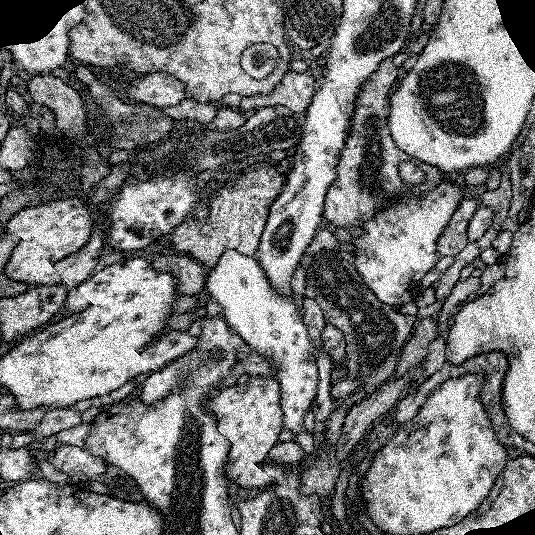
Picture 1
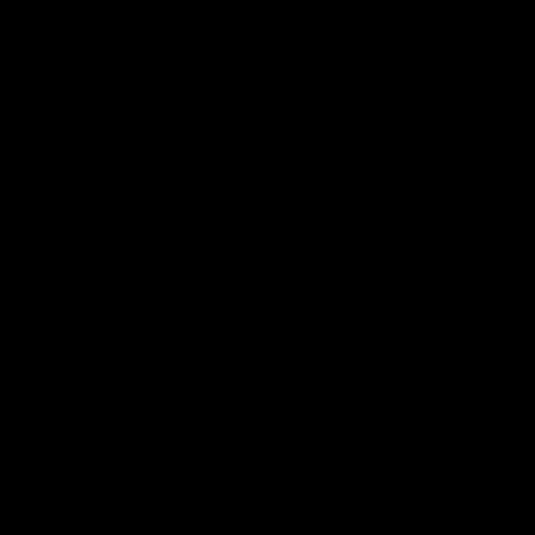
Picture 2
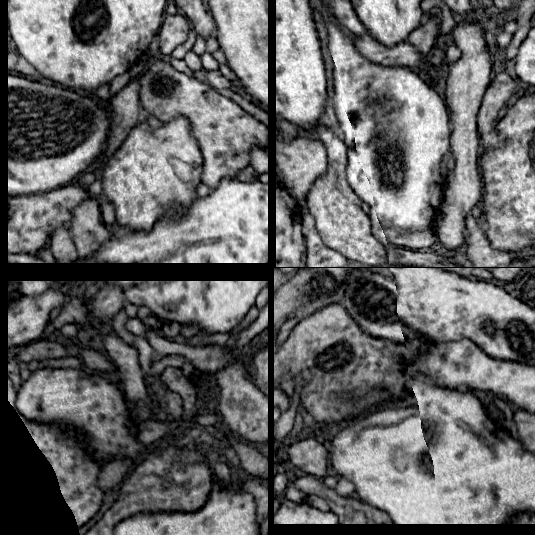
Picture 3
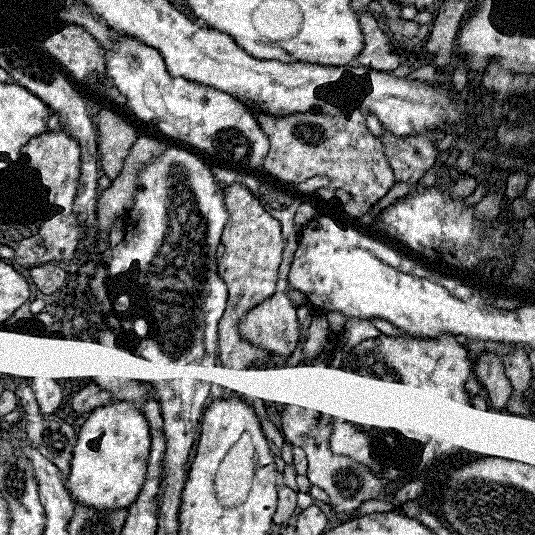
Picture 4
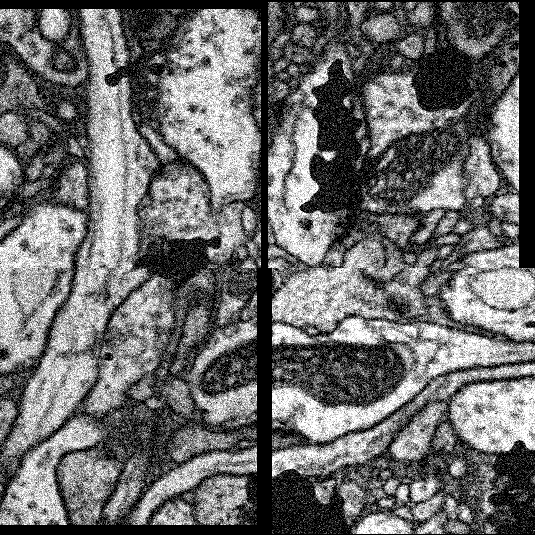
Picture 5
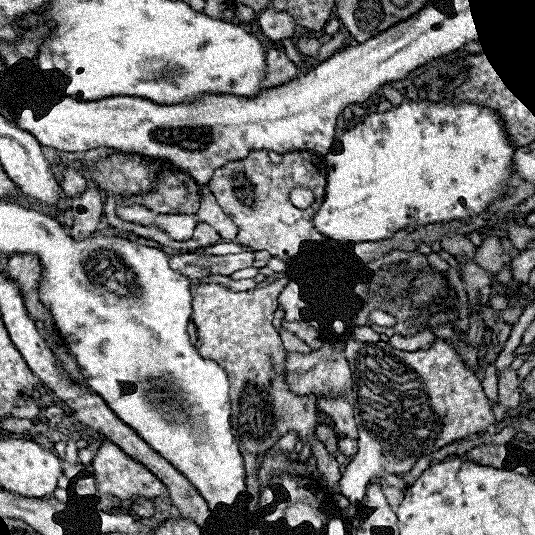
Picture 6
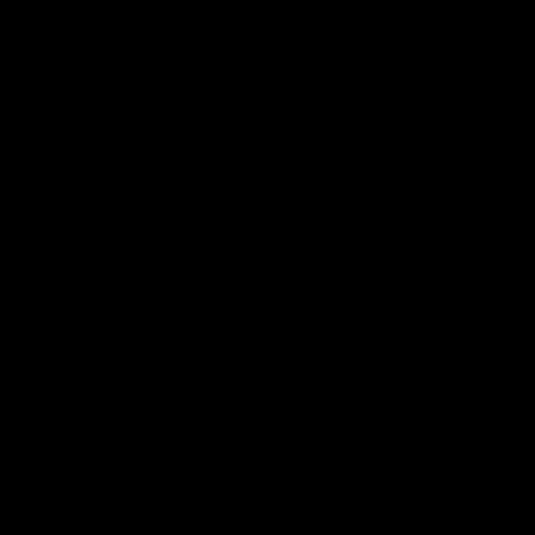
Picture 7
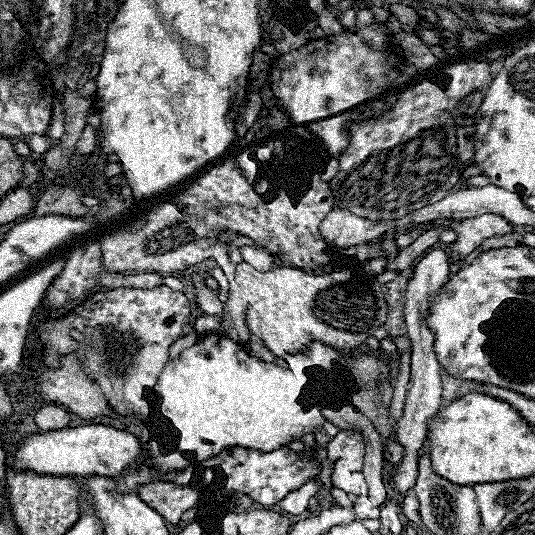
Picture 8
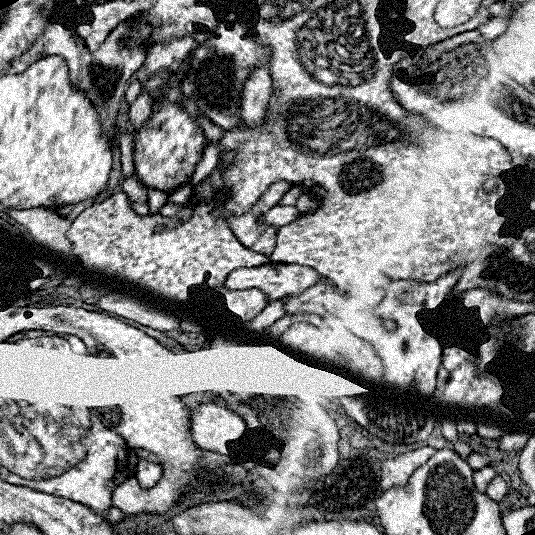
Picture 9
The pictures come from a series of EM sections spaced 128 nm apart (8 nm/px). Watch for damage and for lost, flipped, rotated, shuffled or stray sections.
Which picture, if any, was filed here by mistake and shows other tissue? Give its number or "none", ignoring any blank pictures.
9

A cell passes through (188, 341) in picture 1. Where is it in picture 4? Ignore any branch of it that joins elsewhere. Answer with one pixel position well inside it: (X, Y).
(307, 423)

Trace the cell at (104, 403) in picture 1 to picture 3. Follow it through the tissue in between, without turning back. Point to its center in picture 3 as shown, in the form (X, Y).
(216, 79)

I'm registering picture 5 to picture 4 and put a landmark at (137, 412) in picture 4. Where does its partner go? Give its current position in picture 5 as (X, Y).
(447, 390)

